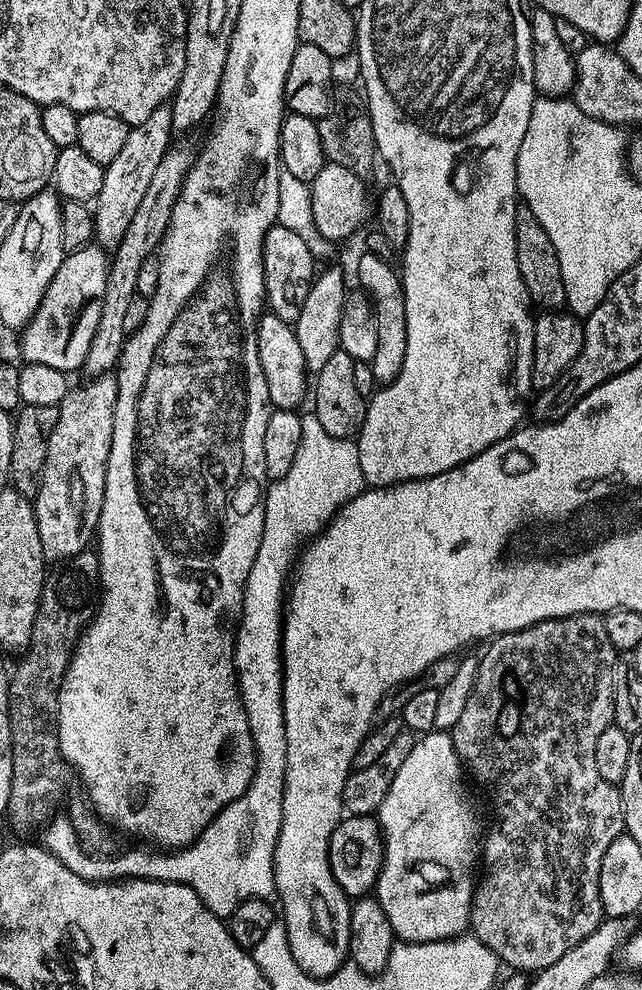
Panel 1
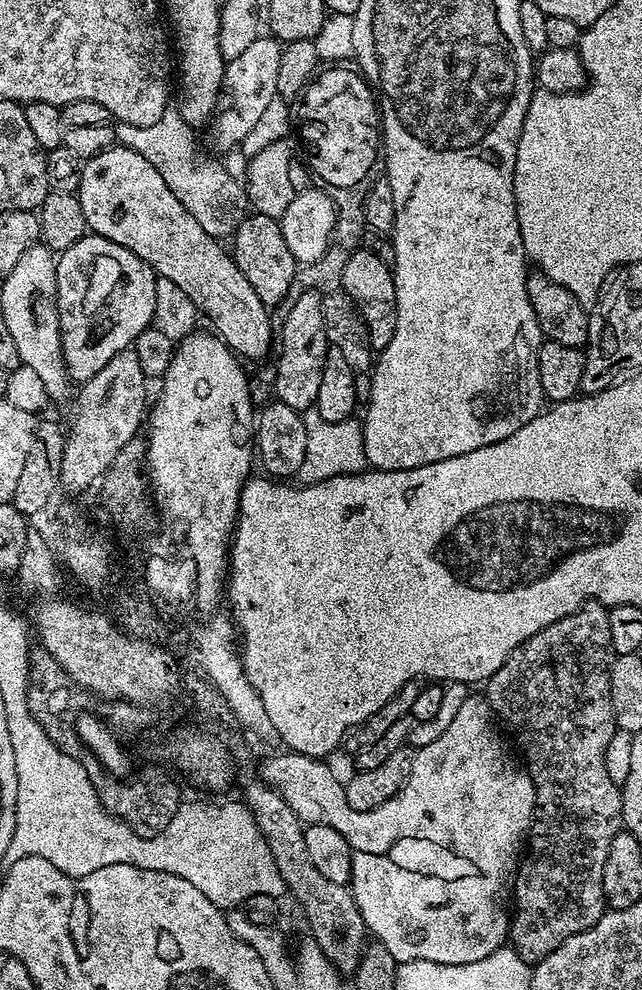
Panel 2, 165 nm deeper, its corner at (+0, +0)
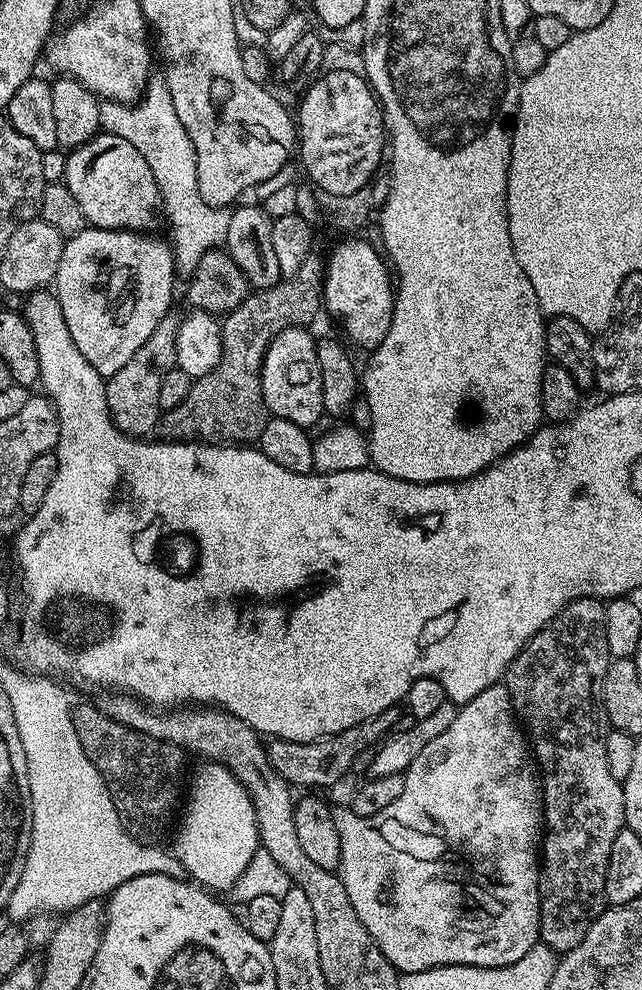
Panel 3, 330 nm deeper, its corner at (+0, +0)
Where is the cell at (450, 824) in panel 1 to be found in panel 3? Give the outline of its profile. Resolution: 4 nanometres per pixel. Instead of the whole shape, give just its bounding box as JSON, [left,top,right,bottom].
[332,682,542,974]

